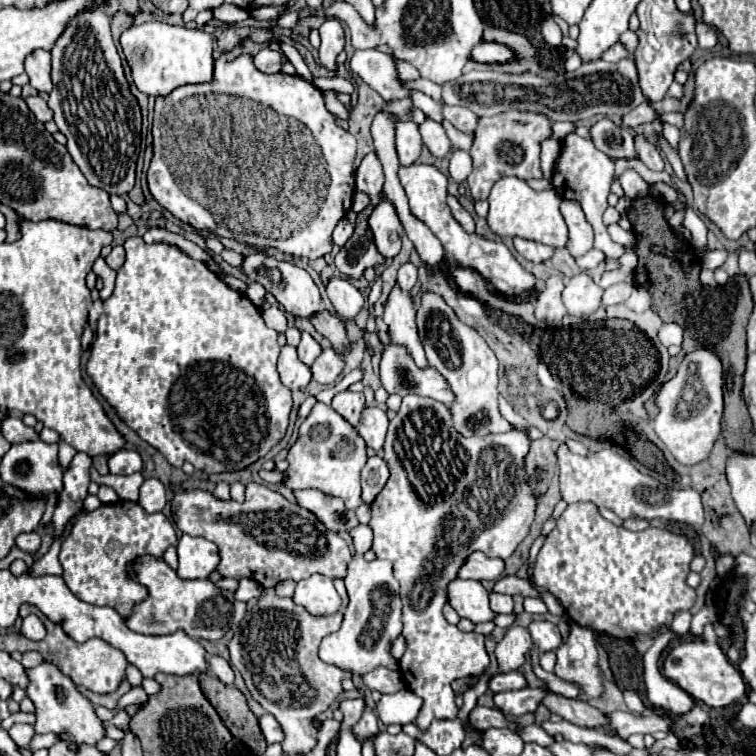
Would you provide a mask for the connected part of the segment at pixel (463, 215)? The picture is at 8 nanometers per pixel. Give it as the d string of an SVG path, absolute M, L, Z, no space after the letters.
M453 195L447 197L447 205L451 207L451 213L453 213L453 217L457 219L457 223L459 223L467 233L475 233L475 221L473 221L473 217L459 205L459 201L457 201Z

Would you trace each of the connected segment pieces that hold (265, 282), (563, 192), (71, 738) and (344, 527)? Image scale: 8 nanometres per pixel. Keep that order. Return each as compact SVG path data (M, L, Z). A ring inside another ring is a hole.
M249 255L243 261L243 273L249 277L249 281L261 283L281 305L287 313L291 313L293 317L299 319L311 319L311 315L315 315L317 311L321 311L321 293L315 285L315 281L311 279L311 275L287 261L277 261L271 257L263 257L263 255Z
M571 133L561 141L561 153L557 159L557 169L553 173L553 187L563 199L579 201L587 221L591 223L595 231L595 247L601 249L607 257L621 257L625 249L611 241L607 229L603 229L603 223L601 223L601 215L607 209L607 195L613 183L613 169L615 169L613 161L605 153L595 149L595 145L589 139L581 139L575 133Z
M43 661L41 665L27 669L27 675L31 679L27 687L27 697L33 701L37 713L35 733L55 733L61 741L69 745L71 751L77 751L81 743L95 747L105 737L103 721L97 717L93 703L75 687L71 677L59 671L59 667Z
M305 489L305 491L295 491L297 503L305 509L309 509L311 513L317 515L317 519L331 531L343 533L343 531L351 531L353 527L359 525L357 517L353 511L349 511L341 499L325 495L317 489Z

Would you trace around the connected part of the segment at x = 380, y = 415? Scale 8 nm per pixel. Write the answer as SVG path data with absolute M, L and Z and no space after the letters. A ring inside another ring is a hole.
M365 407L361 421L357 425L357 433L365 439L367 447L371 447L373 451L381 451L383 439L385 439L385 433L387 433L387 425L389 425L389 419L387 419L383 409Z

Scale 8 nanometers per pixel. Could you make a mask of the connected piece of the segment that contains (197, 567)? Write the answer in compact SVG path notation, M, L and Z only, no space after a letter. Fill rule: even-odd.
M181 535L181 539L177 541L177 555L177 575L181 579L207 579L207 575L215 571L219 563L215 543L193 535Z

